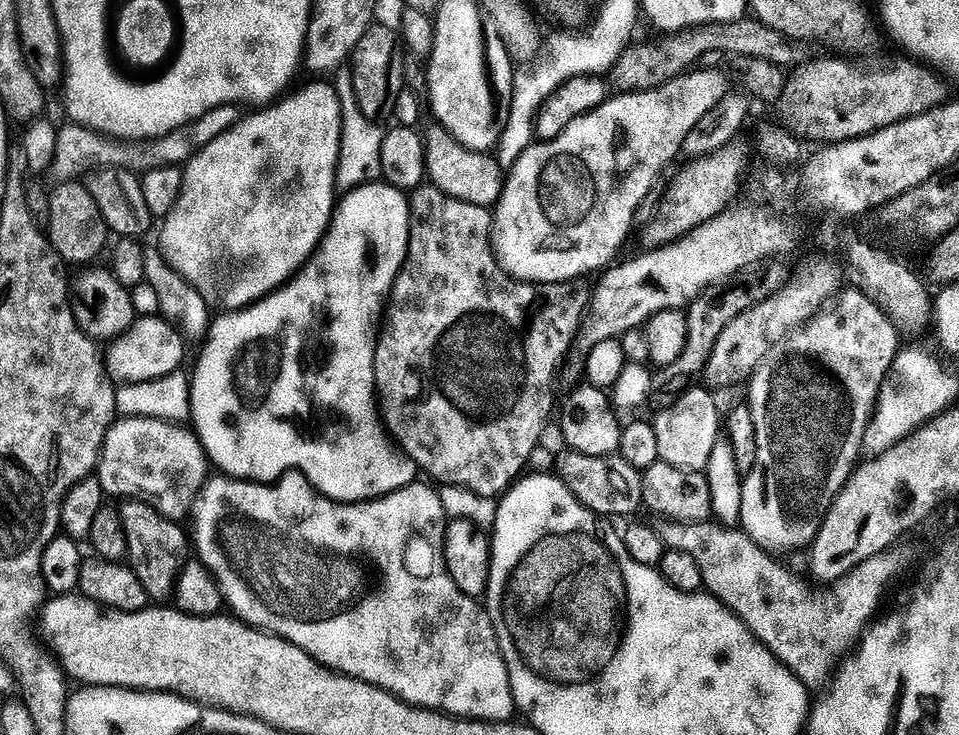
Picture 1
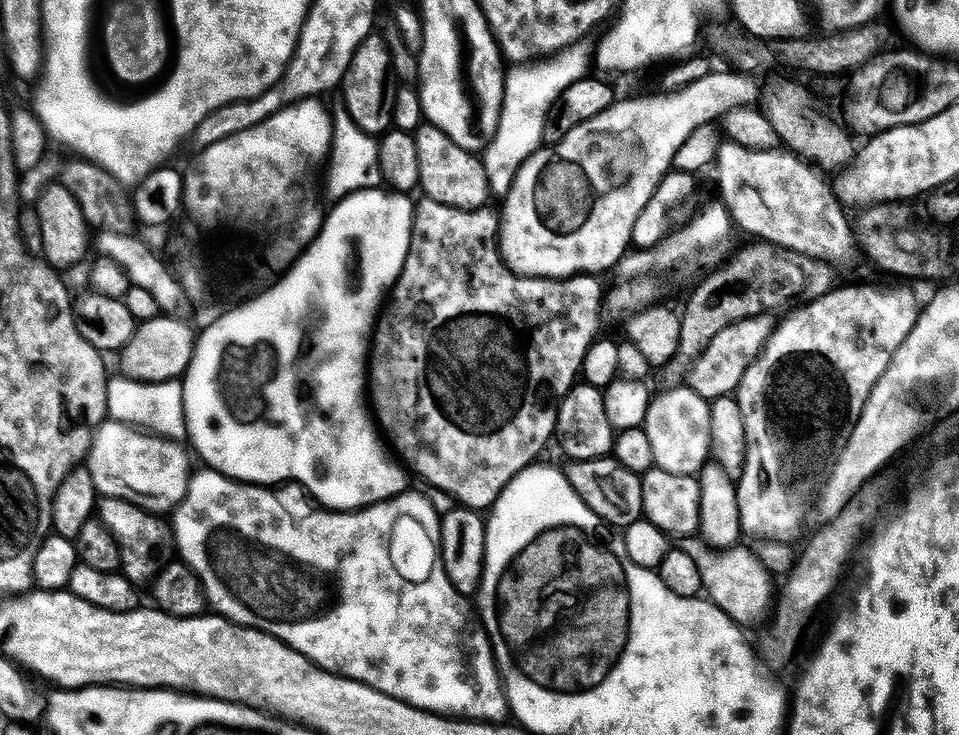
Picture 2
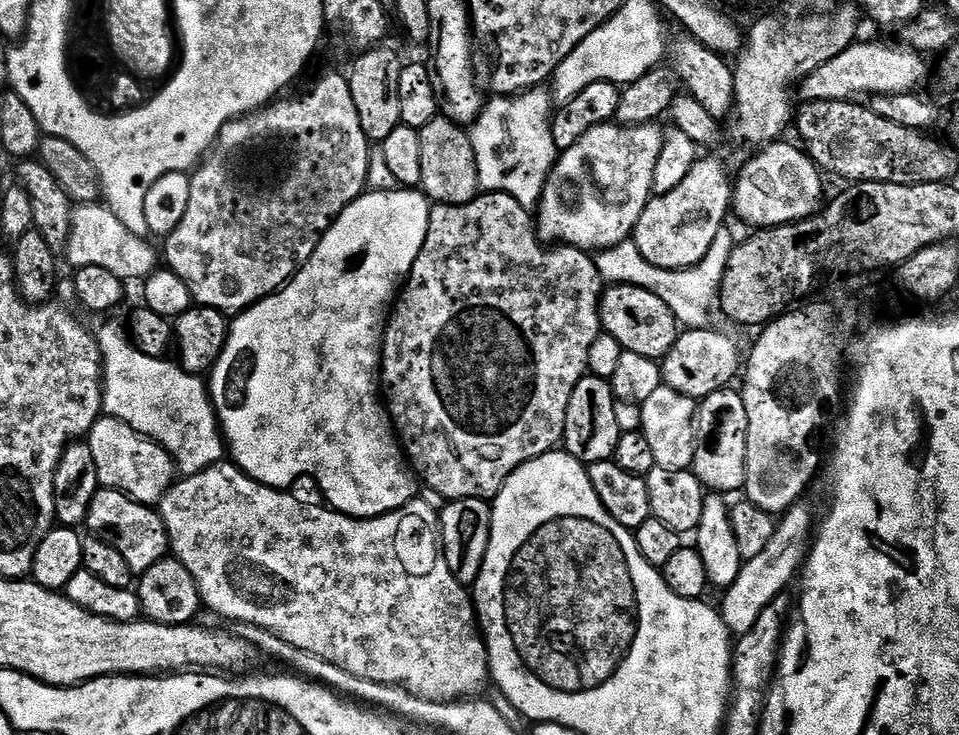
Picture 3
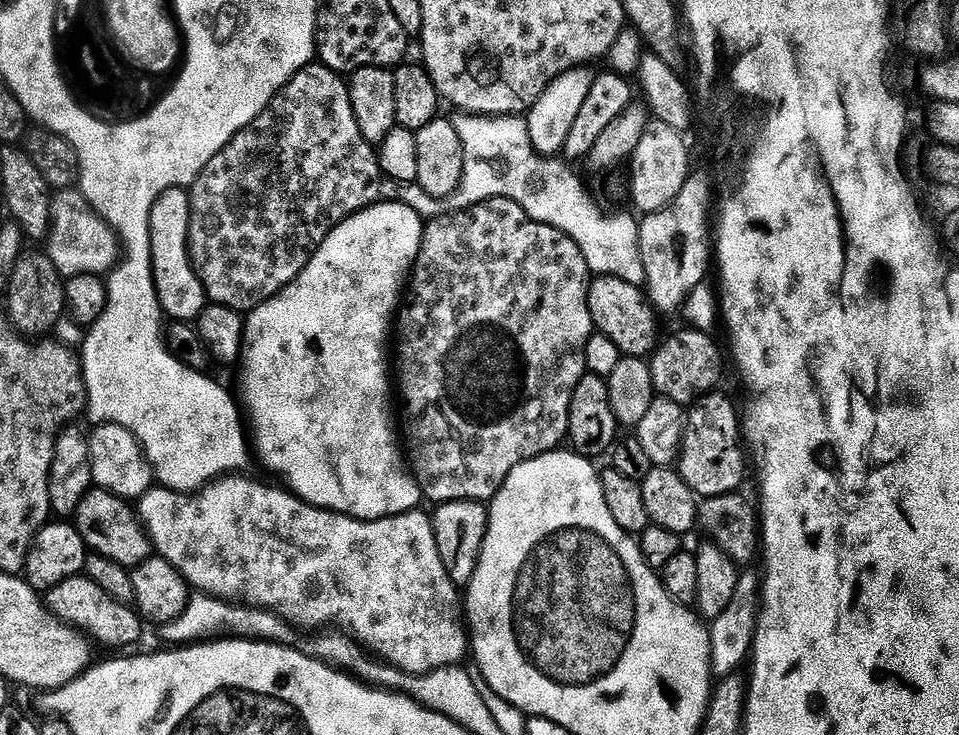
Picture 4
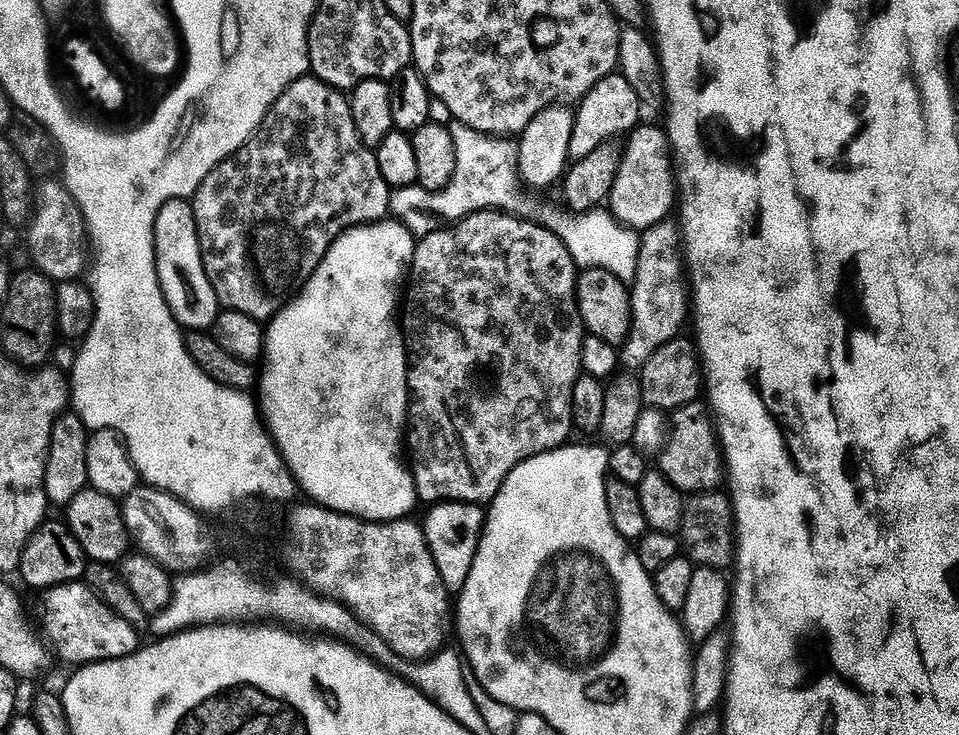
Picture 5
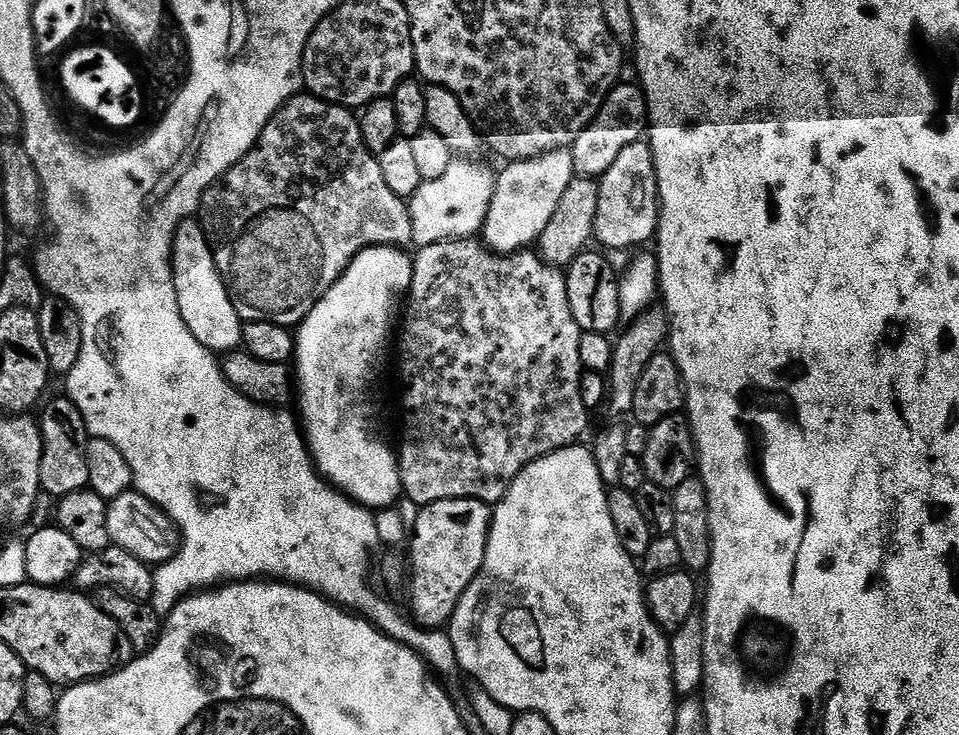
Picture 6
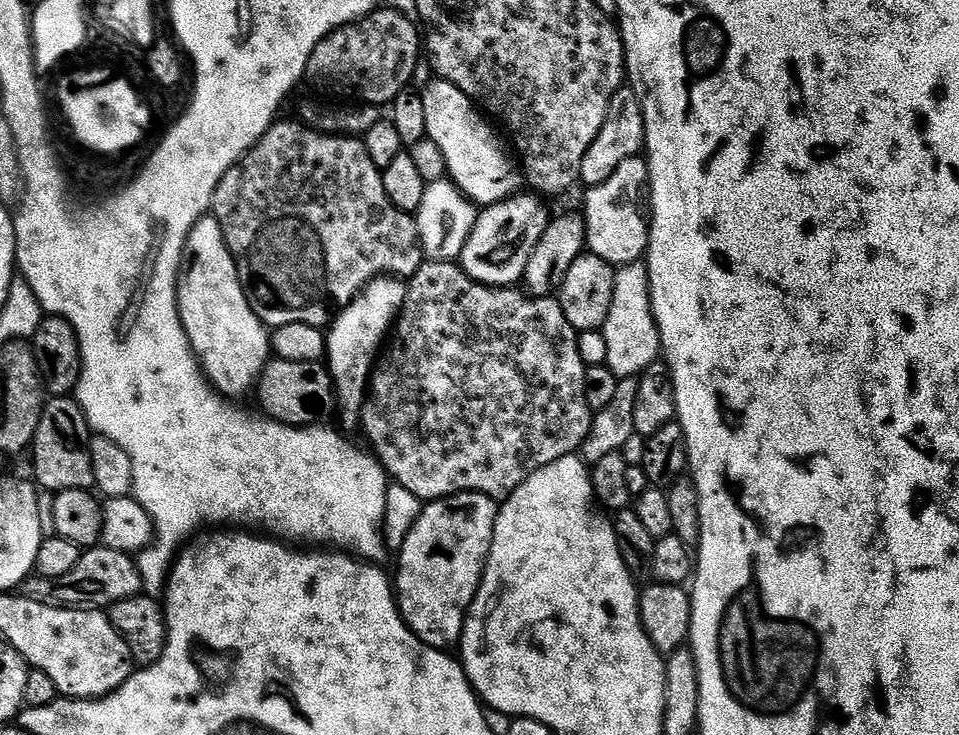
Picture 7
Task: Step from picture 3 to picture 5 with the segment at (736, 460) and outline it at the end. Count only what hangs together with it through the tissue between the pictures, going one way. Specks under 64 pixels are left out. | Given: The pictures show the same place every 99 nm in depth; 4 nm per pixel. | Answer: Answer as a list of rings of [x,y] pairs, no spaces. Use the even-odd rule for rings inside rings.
[[[703,403],[687,404],[671,413],[664,446],[658,455],[658,470],[685,494],[710,492],[722,484],[722,449],[710,412]]]

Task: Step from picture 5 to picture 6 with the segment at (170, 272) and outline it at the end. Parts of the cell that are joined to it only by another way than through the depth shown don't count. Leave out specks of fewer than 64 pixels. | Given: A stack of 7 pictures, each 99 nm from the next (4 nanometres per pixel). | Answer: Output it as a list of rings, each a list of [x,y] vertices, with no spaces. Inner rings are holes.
[[[189,218],[177,228],[172,243],[172,268],[181,316],[196,340],[215,354],[235,351],[243,341],[244,324],[228,296],[209,237],[199,221]]]

